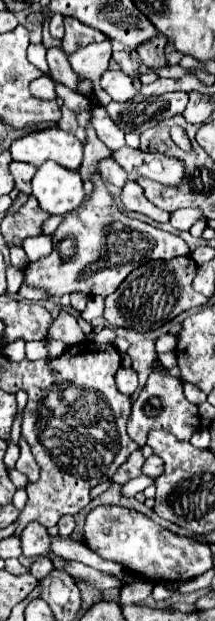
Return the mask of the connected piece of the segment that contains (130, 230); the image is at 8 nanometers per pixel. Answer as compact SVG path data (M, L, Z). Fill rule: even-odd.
M89 125L87 127L87 143L85 143L85 157L81 165L81 175L83 179L91 179L95 185L95 191L91 195L91 201L81 207L79 211L67 215L67 219L57 227L55 231L55 247L49 257L39 259L37 263L29 263L25 269L25 285L43 289L49 293L51 303L59 303L59 299L67 293L81 291L87 295L111 295L121 281L141 263L153 261L153 259L173 259L179 255L189 255L187 243L173 233L161 231L149 223L135 221L121 213L117 205L113 203L111 195L103 187L103 181L97 181L93 175L93 165L99 159L109 157L111 151L99 141L95 135L95 129ZM63 241L71 241L73 247L71 251L61 251L59 245Z

